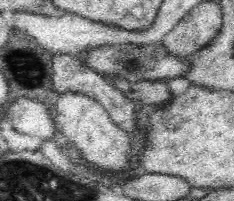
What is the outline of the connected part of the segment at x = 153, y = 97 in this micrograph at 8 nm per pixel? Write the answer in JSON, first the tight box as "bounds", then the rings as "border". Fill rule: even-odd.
{"bounds":[106,77,170,105],"border":[[[106,77],[107,80],[118,89],[124,92],[126,97],[132,100],[141,100],[146,105],[158,105],[170,99],[170,84],[162,80],[142,80],[130,83],[120,77]]]}

